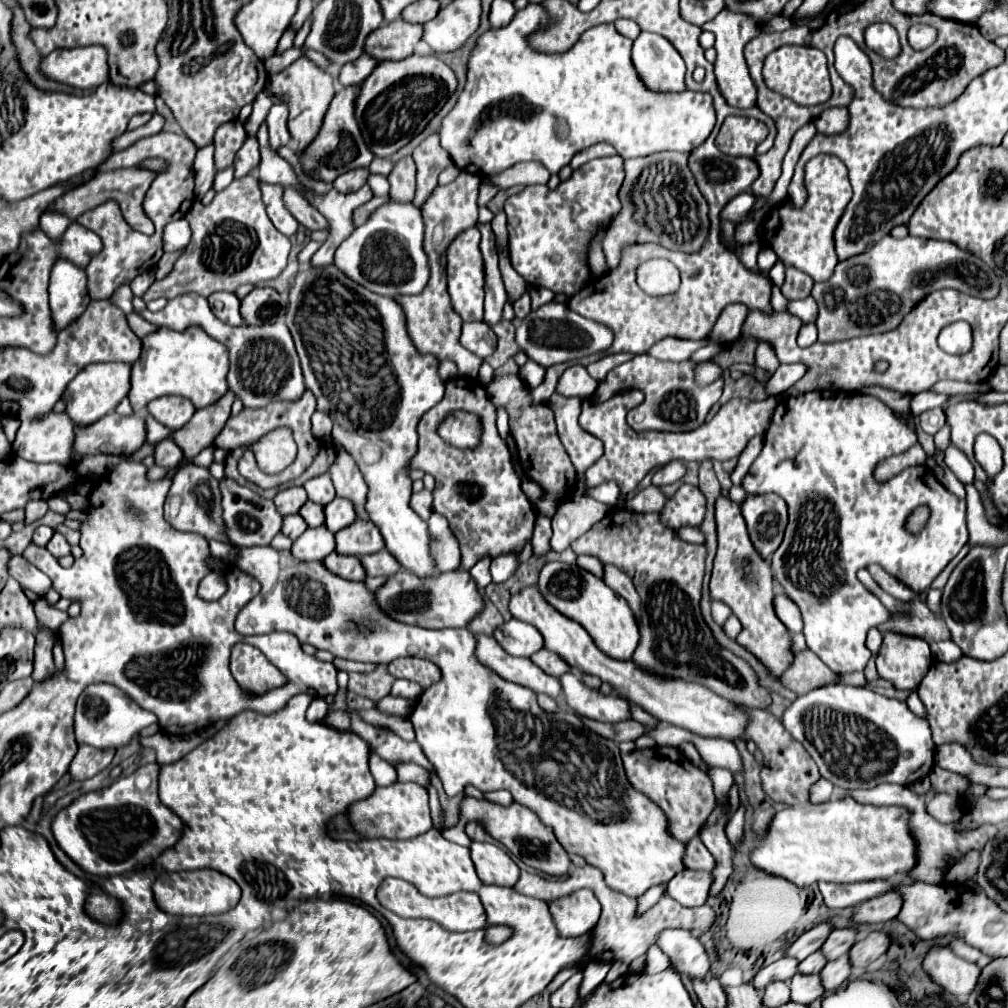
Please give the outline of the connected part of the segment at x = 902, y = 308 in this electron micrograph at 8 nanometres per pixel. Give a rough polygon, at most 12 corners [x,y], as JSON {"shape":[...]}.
{"shape":[[888,234],[814,284],[818,340],[890,332],[924,296],[994,298],[986,262]]}

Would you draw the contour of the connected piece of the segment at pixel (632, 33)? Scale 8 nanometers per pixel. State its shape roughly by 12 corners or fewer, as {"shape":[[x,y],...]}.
{"shape":[[616,20],[614,26],[620,34],[630,40],[636,40],[640,34],[632,20]]}

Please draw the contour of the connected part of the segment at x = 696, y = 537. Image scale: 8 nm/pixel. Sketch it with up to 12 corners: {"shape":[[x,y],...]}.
{"shape":[[694,526],[674,530],[684,542],[702,544],[702,532]]}

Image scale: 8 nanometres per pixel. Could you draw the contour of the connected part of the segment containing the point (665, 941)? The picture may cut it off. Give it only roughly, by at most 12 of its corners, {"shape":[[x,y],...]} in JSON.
{"shape":[[664,930],[656,944],[690,980],[710,968],[706,948],[692,932]]}

